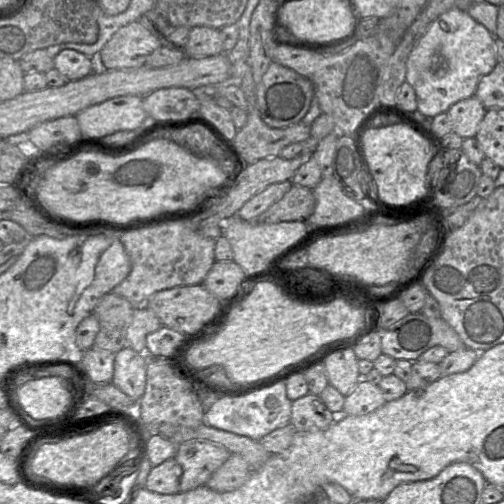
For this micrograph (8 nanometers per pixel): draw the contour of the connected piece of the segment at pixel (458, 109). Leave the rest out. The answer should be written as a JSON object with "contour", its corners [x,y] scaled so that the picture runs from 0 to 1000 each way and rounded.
{"contour":[[[940,188],[899,206],[887,220],[899,262],[917,274],[942,272],[966,214]]]}

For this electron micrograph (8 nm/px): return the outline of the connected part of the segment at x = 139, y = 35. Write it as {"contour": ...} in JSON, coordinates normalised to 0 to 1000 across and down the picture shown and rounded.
{"contour":[[[264,42],[240,54],[196,103],[198,133],[208,139],[262,137],[290,129],[290,117],[319,87],[280,46]]]}

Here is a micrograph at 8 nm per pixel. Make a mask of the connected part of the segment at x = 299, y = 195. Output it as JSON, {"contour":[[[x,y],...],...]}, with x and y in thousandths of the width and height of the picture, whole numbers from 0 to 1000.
{"contour":[[[581,365],[560,395],[538,407],[526,421],[506,433],[506,437],[492,440],[504,444],[544,444],[563,438],[607,438],[623,421],[623,415],[625,389],[619,375]]]}

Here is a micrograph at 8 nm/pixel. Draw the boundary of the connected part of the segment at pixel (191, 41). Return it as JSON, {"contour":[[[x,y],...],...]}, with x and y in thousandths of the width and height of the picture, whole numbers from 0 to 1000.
{"contour":[[[379,56],[363,99],[373,115],[401,115],[442,105],[442,81],[435,58]]]}

